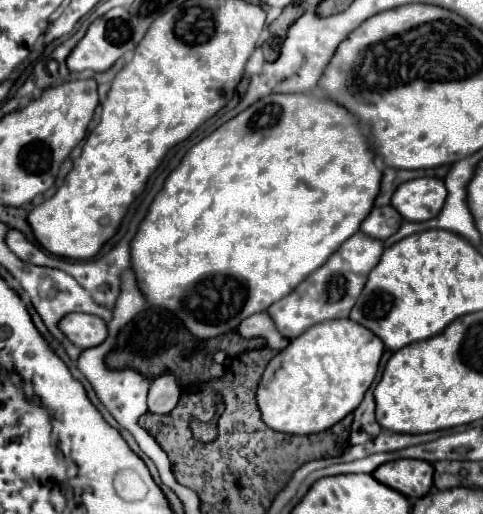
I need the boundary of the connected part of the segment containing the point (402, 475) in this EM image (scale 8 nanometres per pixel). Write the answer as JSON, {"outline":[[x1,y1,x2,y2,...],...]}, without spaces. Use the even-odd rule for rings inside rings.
{"outline":[[394,460,378,466,372,476,408,498,422,498,432,488,432,464,424,460]]}

